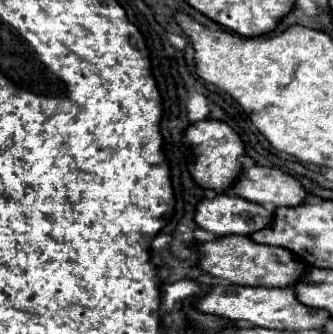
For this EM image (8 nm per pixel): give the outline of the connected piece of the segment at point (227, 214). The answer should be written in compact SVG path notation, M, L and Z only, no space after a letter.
M227 194L203 198L195 208L195 224L213 232L215 236L249 236L265 228L269 222L271 212L267 208Z

